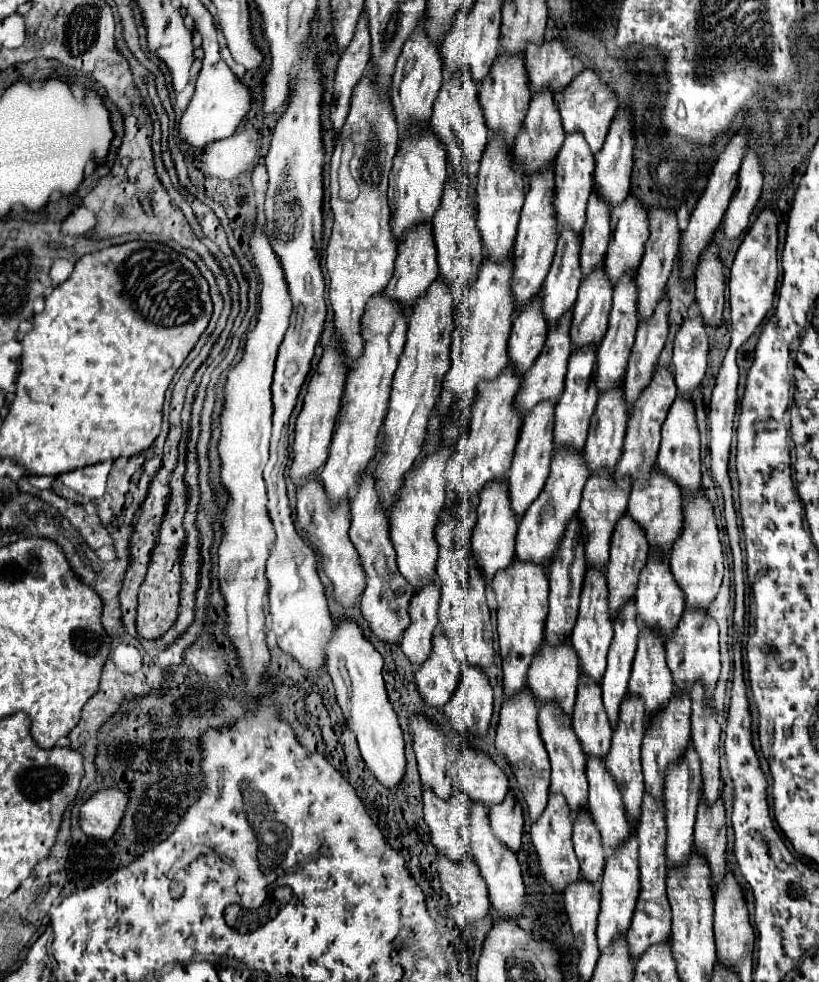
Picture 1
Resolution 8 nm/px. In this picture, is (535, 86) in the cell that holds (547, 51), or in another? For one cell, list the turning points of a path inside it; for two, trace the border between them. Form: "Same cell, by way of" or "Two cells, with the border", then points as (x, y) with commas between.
Same cell, by way of (543, 68)

